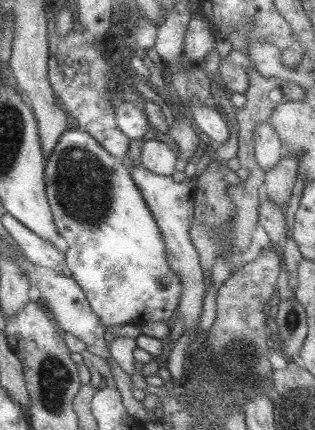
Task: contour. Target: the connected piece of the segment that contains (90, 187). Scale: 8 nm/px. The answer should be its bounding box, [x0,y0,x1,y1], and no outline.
[43,128,182,343]

